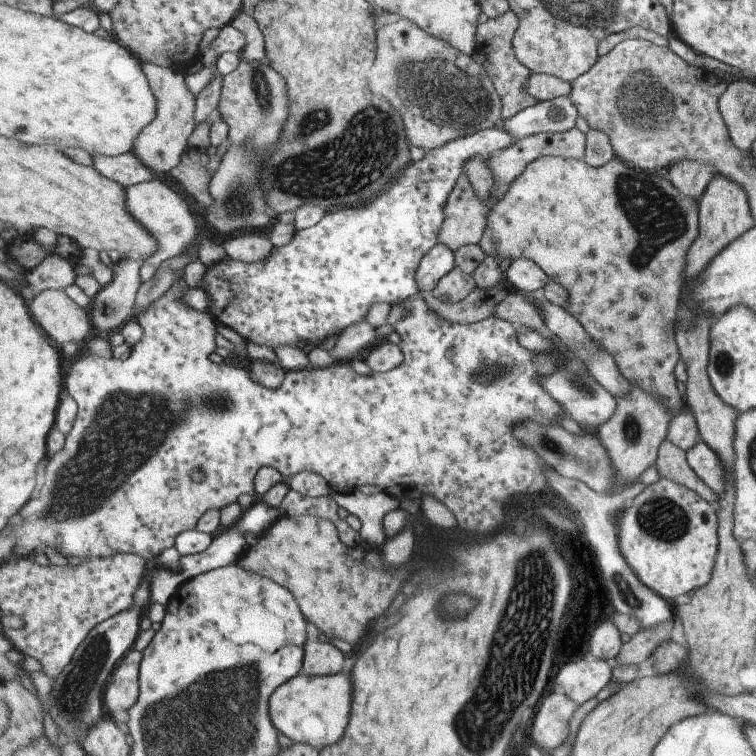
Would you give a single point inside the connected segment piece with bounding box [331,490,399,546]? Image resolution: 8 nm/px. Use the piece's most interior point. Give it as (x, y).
(371, 509)

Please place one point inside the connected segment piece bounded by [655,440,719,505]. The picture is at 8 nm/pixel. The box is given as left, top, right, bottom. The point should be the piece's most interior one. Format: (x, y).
(671, 464)

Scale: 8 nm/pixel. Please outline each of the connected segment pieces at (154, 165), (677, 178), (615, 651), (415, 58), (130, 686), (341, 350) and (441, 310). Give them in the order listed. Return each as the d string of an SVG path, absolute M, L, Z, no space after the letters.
M144 61L144 71L156 94L158 111L155 120L148 124L134 142L133 152L160 177L183 161L185 152L189 150L188 142L196 132L195 94L187 88L185 73L175 68L164 67L157 62Z
M679 161L668 170L668 179L681 195L697 201L708 182L712 180L712 176L717 174L710 165L695 161Z
M609 618L593 632L589 656L611 662L618 658L623 645L621 631L615 626L612 618Z
M400 19L386 26L378 24L376 30L375 68L371 70L371 90L374 95L388 99L403 115L406 133L411 144L425 152L443 148L459 137L468 137L479 131L501 124L504 103L486 68L474 56L457 50L455 46L429 34L419 23Z
M131 649L114 670L104 695L104 706L110 715L126 714L139 702L143 661L144 652Z
M363 319L357 324L352 324L341 334L333 352L331 352L335 362L349 362L359 352L363 352L363 350L367 352L369 346L375 342L375 336L377 336L377 331L369 320Z
M505 284L495 286L493 289L484 289L479 286L471 294L458 303L443 303L432 292L424 293L430 309L433 309L441 318L452 323L470 325L493 317L498 304L510 293Z

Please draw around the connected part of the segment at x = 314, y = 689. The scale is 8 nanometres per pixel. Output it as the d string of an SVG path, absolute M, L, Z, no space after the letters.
M349 674L297 675L272 694L270 714L280 732L292 742L307 743L319 750L339 742L349 726L355 686Z

